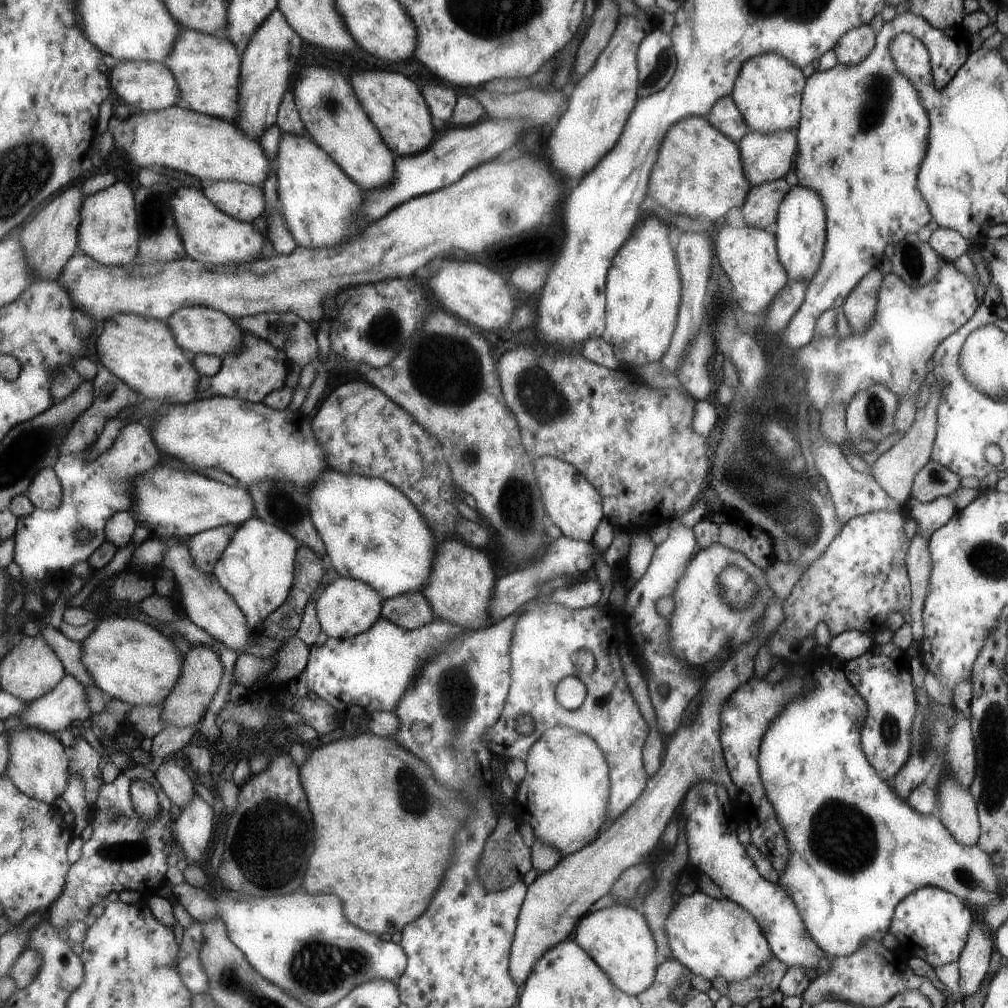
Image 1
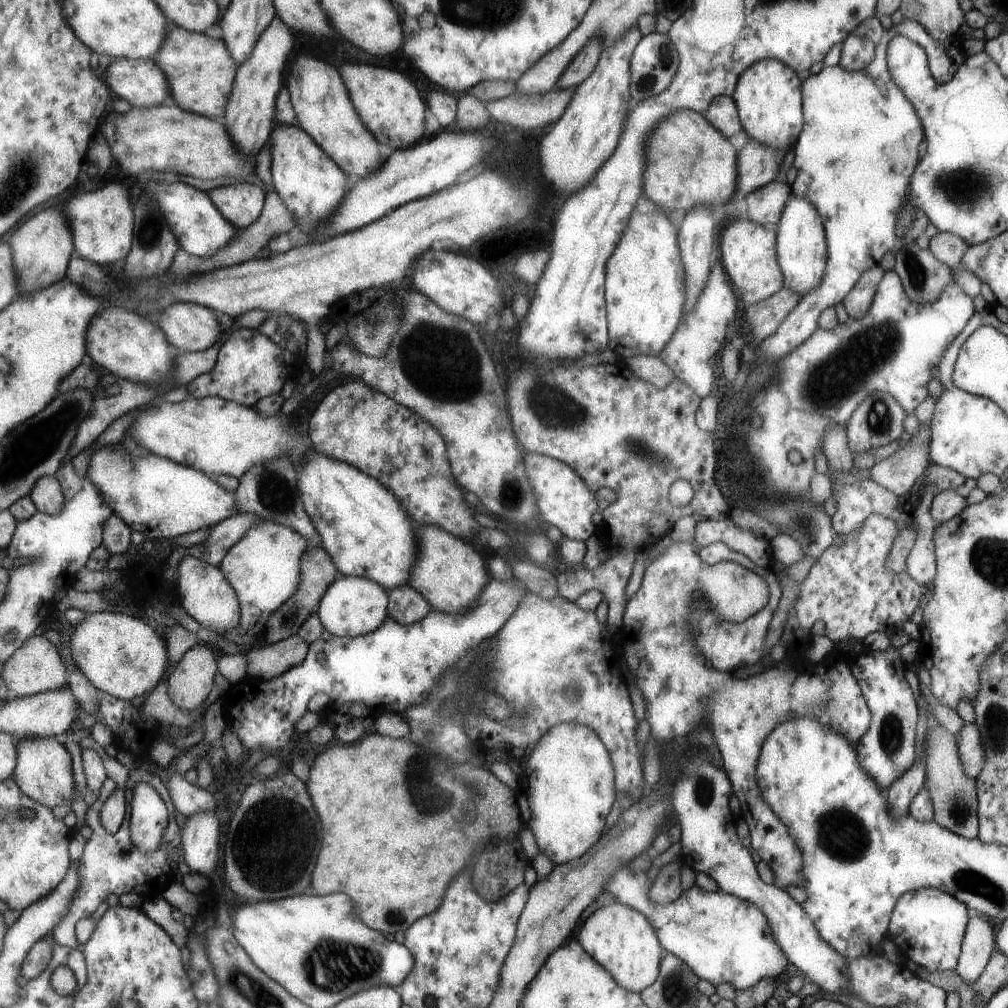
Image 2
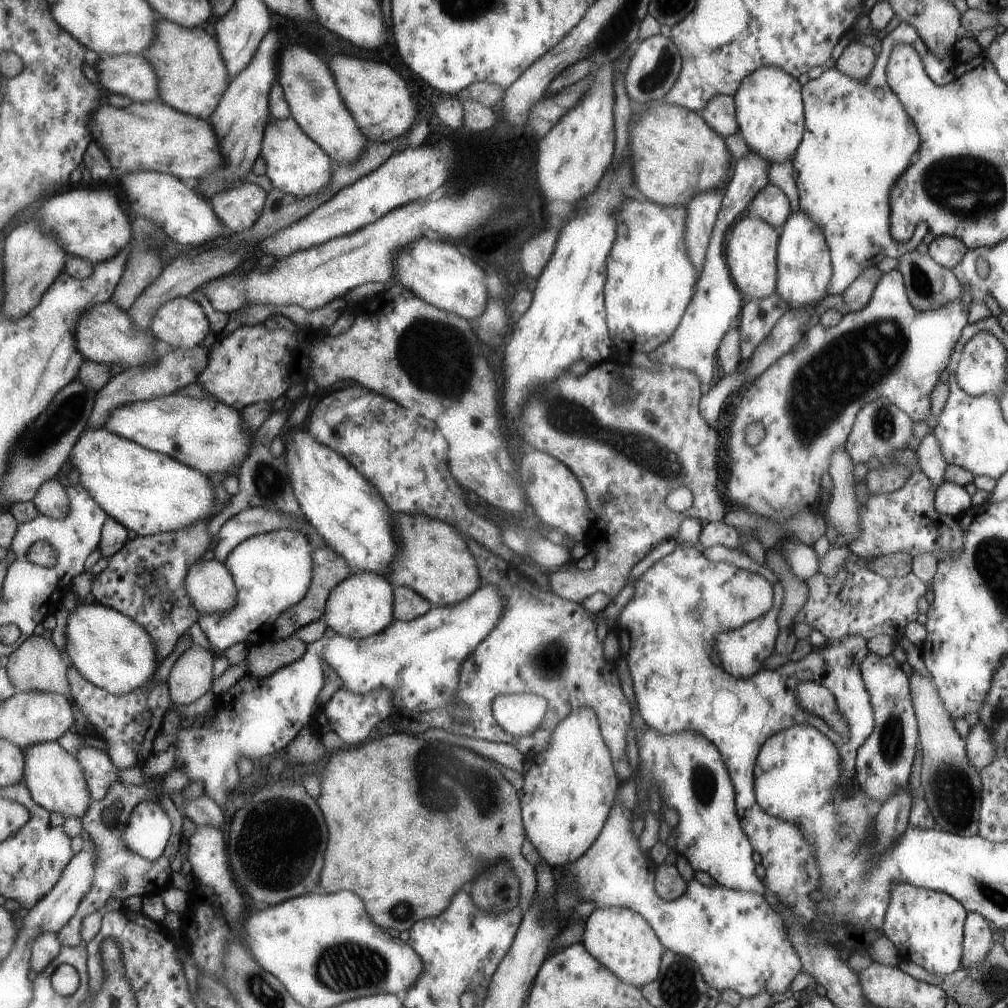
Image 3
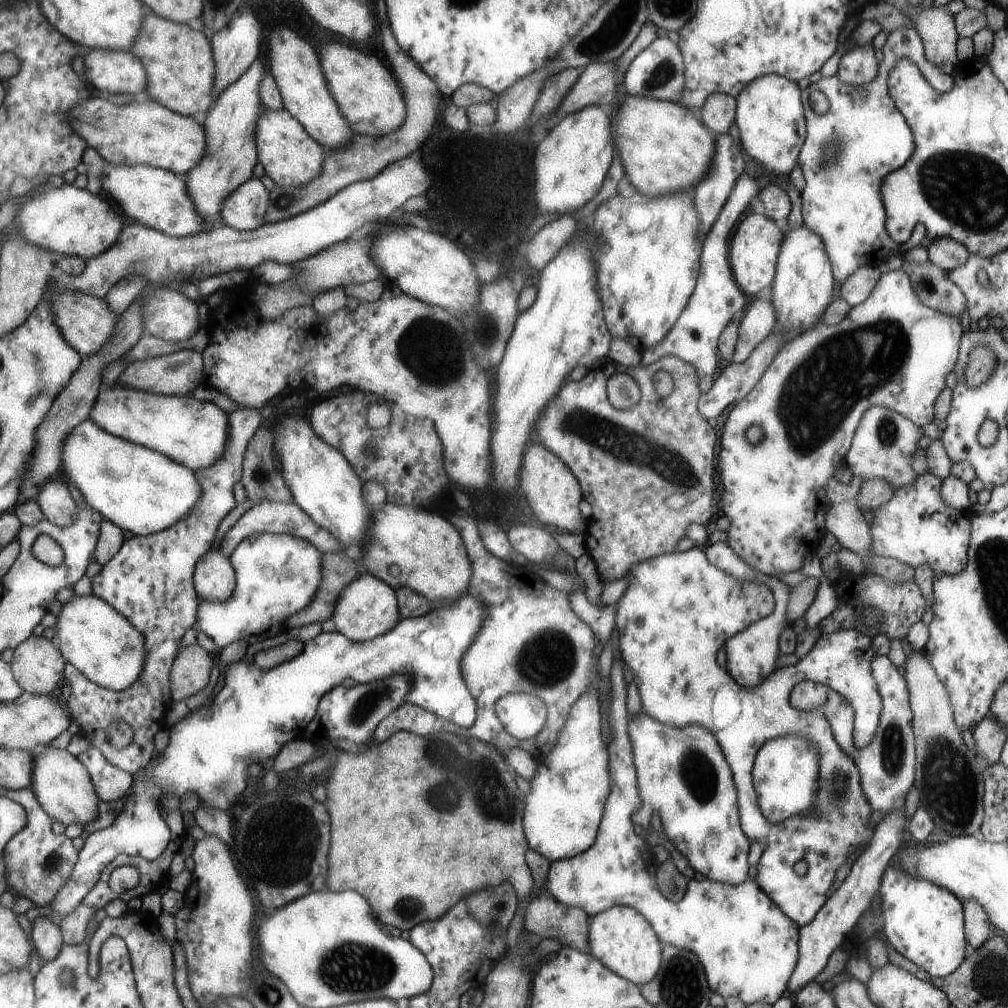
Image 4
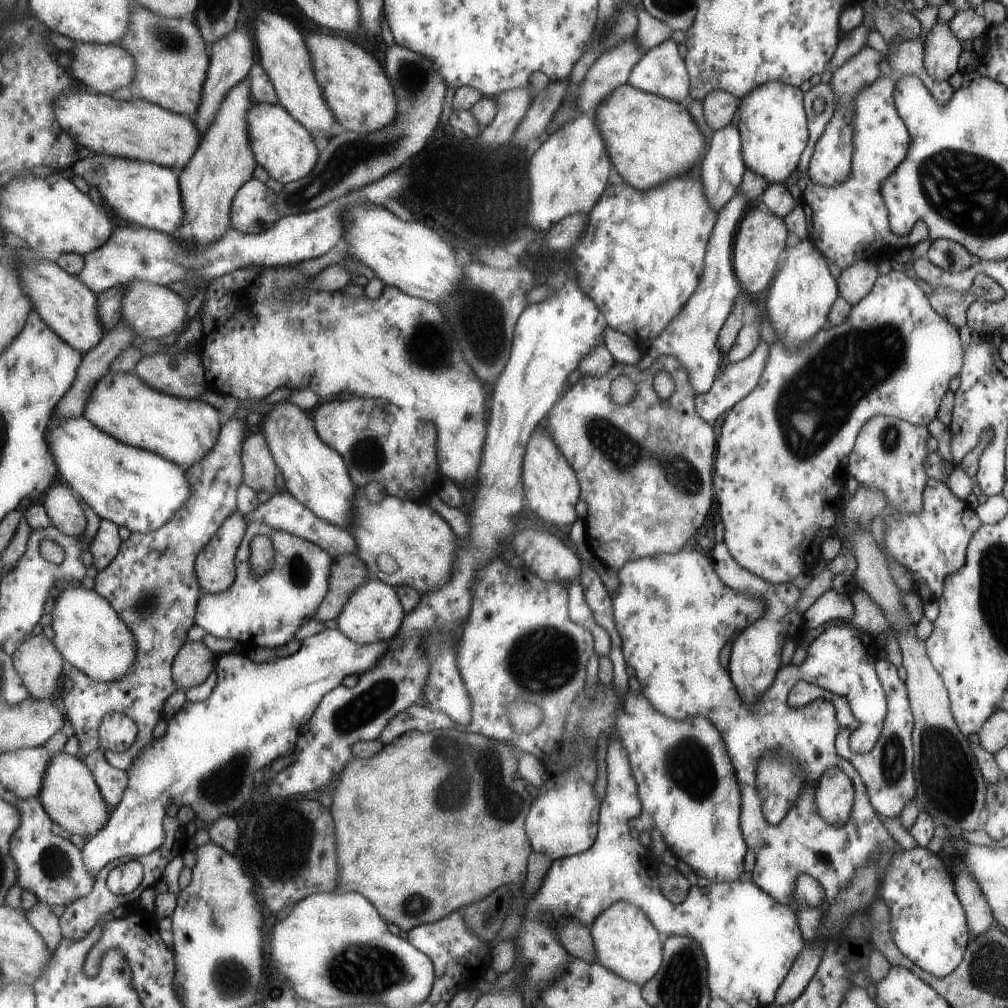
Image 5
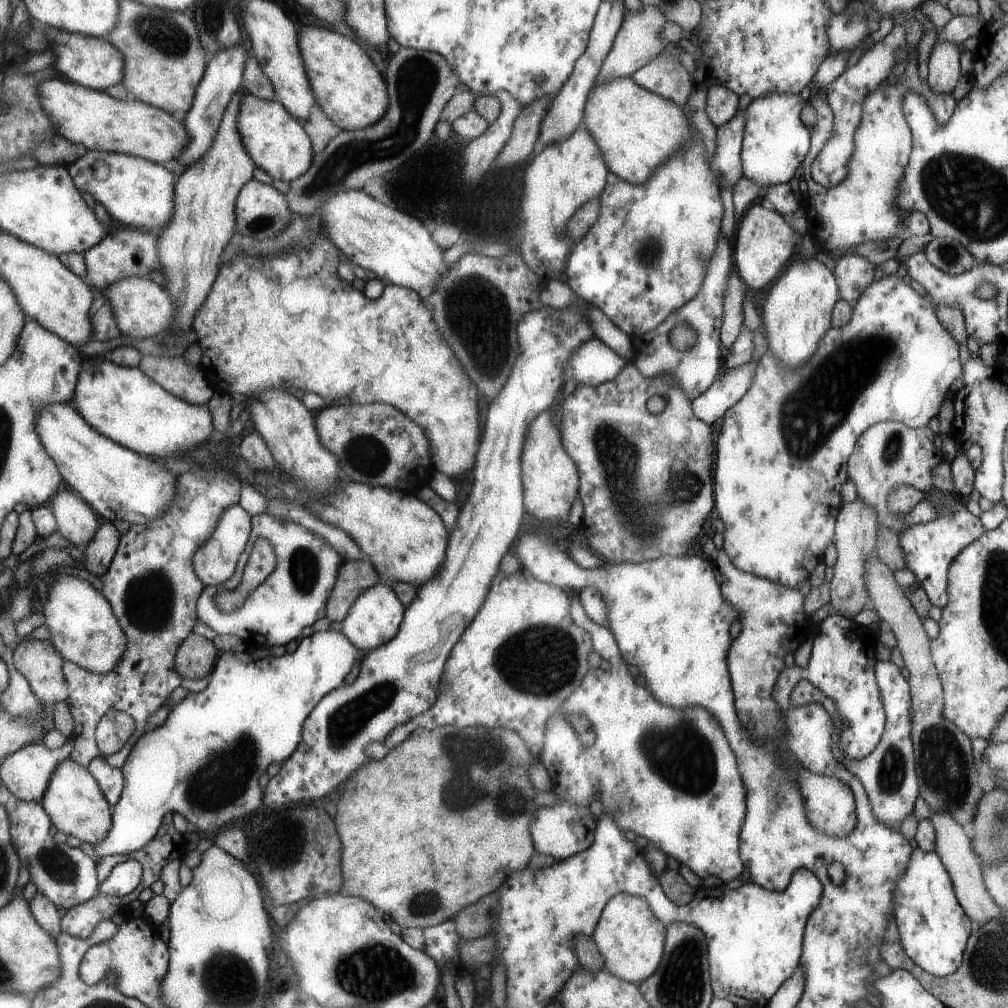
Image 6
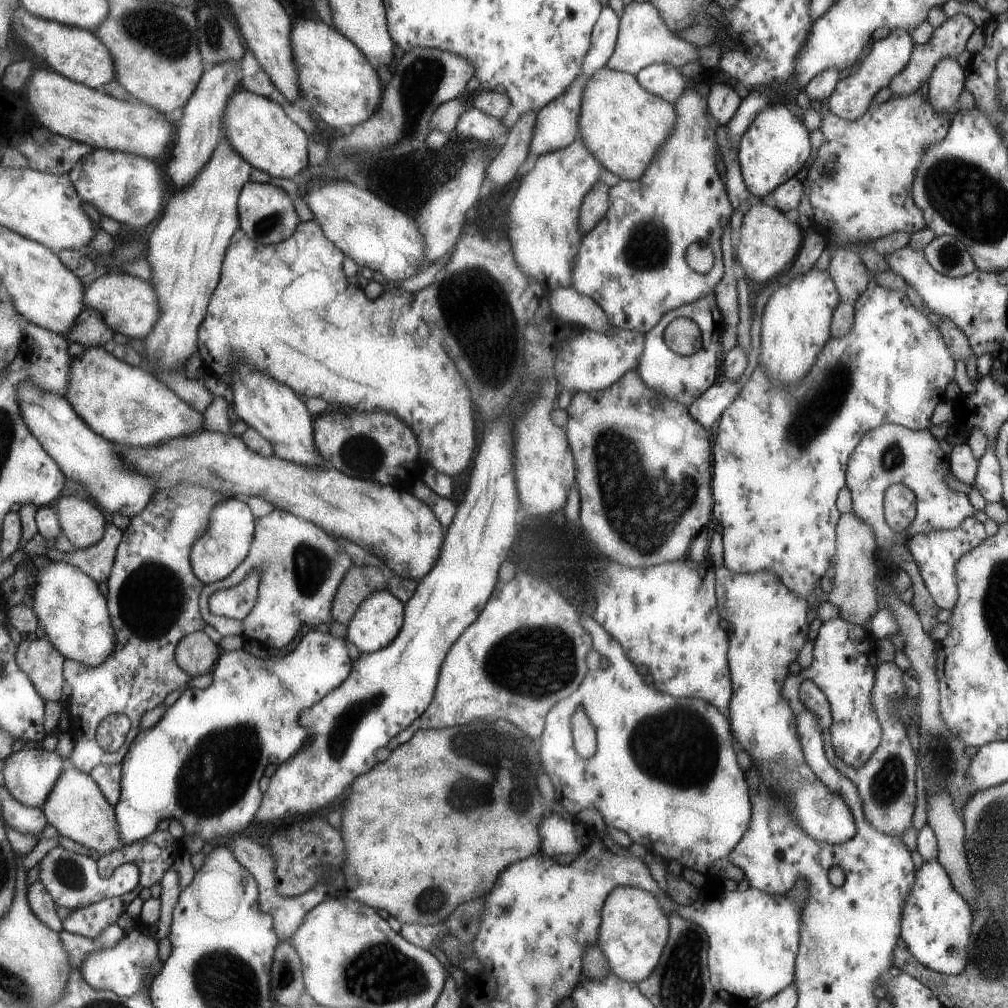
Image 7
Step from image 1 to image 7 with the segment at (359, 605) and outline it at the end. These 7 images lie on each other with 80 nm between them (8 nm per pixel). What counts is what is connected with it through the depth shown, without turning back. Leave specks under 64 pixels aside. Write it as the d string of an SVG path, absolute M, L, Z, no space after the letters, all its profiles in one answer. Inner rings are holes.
M377 590L360 605L355 616L347 624L345 640L355 645L359 653L373 653L385 649L403 628L404 606L391 591Z

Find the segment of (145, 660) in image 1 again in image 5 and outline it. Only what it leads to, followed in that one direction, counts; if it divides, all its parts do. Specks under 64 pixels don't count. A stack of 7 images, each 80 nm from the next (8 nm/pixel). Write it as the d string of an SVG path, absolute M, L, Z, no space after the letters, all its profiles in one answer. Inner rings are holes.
M72 585L65 587L61 590L60 595L55 598L51 614L51 626L54 630L53 641L56 647L64 654L66 661L86 672L91 679L99 682L117 682L128 677L128 674L136 668L136 636L112 603L101 596L94 588L88 590L83 585L75 588Z

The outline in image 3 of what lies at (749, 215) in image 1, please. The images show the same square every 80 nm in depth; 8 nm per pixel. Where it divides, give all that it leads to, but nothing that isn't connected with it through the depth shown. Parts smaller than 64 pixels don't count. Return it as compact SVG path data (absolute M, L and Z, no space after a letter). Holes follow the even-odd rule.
M768 183L753 196L747 207L753 208L761 220L779 228L790 215L789 201L785 194Z

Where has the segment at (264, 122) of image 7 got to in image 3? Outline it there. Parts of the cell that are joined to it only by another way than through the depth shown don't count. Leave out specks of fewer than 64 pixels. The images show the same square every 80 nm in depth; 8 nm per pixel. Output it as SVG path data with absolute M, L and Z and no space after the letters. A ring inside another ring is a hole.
M291 116L286 119L272 118L265 129L261 151L267 163L267 176L274 187L300 199L321 190L330 179L331 162L321 147L309 138L301 125Z

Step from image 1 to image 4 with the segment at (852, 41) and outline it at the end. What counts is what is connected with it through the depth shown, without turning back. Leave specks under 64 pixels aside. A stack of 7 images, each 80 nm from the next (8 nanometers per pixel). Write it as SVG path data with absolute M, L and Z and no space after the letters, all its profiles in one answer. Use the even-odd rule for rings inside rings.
M871 44L855 45L841 56L834 75L845 84L857 86L871 81L878 70Z

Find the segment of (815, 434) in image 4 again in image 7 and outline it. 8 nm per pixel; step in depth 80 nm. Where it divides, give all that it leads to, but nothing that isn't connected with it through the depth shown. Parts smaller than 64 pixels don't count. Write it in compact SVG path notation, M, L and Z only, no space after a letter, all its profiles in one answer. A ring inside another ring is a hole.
M878 285L873 290L865 289L853 302L854 321L851 328L842 337L830 336L820 350L819 356L809 372L793 386L777 387L771 376L757 365L749 379L740 390L739 396L720 414L717 434L713 440L713 506L712 515L719 521L722 531L722 564L734 573L752 573L758 570L774 572L777 578L797 596L807 596L821 580L821 574L829 568L829 558L834 556L835 535L839 512L835 508L835 496L846 485L847 464L851 454L865 433L883 423L893 423L907 427L912 431L929 427L929 418L939 400L943 400L945 386L953 378L953 354L946 343L941 340L941 332L931 328L927 318L909 304L905 292L886 290Z

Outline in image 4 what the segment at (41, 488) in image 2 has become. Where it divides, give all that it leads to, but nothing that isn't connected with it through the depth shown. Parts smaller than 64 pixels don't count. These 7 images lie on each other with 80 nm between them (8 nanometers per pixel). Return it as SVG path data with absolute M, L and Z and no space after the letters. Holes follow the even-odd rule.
M51 480L42 488L36 501L40 504L46 518L57 525L68 527L77 522L80 510L67 484L59 480Z

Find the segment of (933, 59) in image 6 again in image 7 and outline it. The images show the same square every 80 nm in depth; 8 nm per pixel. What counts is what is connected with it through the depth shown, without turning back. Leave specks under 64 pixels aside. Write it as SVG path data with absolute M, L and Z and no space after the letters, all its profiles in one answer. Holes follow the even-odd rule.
M949 56L941 58L932 74L929 74L928 98L933 104L933 110L937 110L937 114L941 116L949 114L949 119L953 117L956 112L957 98L964 89L964 72L957 58Z

